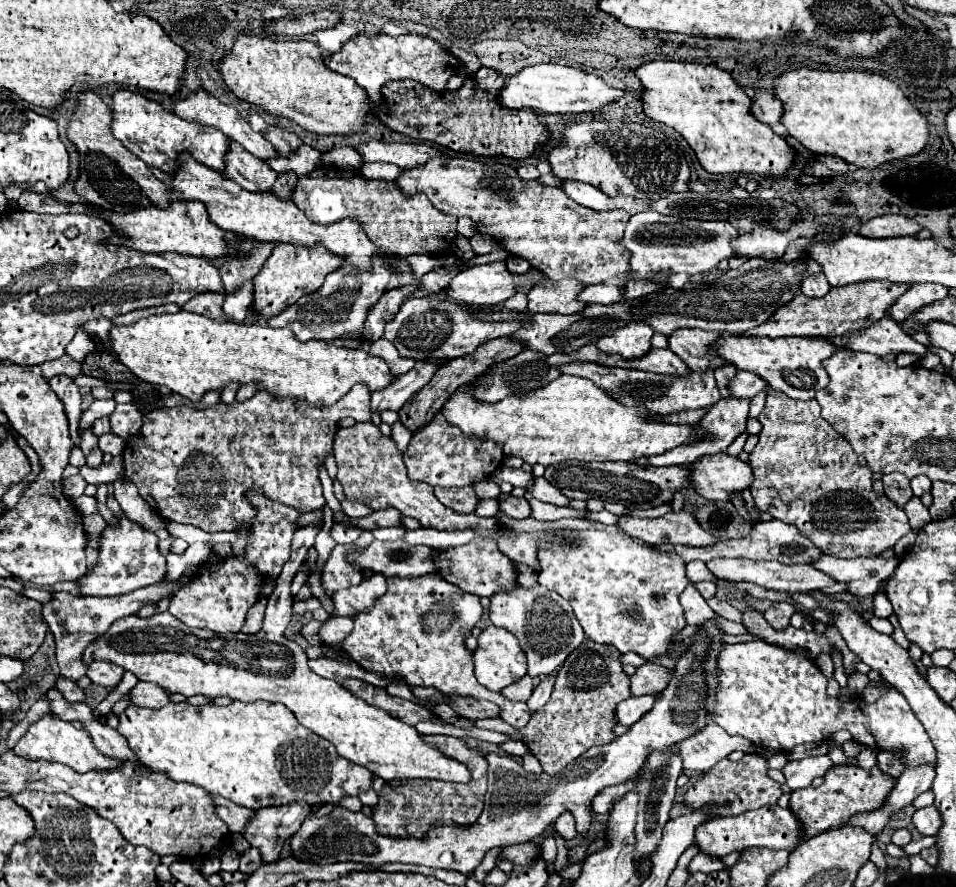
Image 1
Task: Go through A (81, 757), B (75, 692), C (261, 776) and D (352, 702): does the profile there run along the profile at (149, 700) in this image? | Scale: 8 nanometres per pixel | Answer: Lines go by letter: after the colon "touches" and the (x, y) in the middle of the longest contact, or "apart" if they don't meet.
A: apart
B: apart
C: touches (149, 707)
D: touches (156, 684)

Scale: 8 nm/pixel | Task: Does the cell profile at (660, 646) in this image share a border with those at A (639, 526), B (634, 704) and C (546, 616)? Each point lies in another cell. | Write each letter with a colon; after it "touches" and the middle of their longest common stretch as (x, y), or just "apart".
A: touches (638, 539)
B: apart
C: touches (567, 603)

